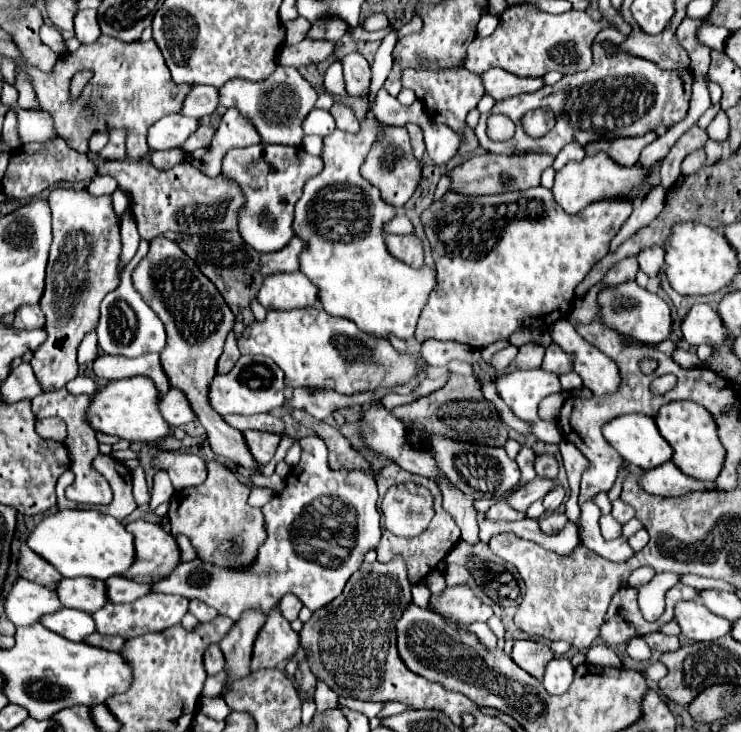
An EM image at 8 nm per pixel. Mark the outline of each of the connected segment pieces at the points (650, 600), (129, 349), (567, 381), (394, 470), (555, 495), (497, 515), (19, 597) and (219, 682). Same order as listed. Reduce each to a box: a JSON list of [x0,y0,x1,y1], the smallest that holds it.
[[638,573,680,621],[98,241,166,357],[560,373,582,391],[374,463,422,505],[543,485,564,510],[486,499,526,521],[4,579,60,625],[202,671,226,697]]

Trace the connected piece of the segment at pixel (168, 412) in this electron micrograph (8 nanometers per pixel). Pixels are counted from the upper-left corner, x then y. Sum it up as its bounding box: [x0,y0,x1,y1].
[158,389,194,427]

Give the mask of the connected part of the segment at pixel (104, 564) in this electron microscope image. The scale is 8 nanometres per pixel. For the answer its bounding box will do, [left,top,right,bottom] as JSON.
[28,509,134,577]

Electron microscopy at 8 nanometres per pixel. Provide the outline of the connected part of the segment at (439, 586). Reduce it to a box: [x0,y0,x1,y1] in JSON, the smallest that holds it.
[426,570,446,593]

